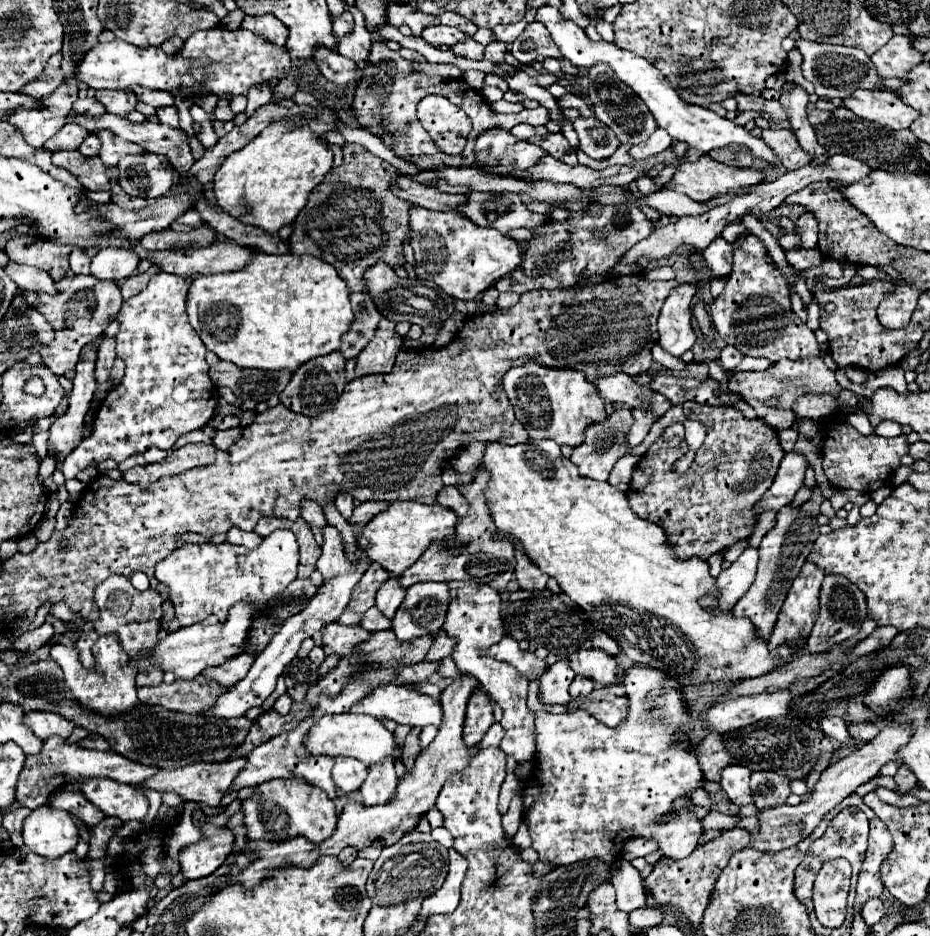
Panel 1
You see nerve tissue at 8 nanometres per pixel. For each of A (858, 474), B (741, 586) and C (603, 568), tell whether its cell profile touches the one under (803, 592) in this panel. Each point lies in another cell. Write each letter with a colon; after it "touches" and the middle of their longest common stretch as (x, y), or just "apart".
A: apart
B: apart
C: touches (779, 645)

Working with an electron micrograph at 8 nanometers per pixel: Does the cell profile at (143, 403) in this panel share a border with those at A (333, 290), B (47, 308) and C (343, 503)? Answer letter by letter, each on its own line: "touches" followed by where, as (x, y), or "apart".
A: touches (198, 335)
B: touches (119, 309)
C: apart

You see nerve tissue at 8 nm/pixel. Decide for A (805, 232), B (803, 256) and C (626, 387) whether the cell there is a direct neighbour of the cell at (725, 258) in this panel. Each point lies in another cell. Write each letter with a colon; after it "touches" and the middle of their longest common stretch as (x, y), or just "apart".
A: apart
B: apart
C: apart

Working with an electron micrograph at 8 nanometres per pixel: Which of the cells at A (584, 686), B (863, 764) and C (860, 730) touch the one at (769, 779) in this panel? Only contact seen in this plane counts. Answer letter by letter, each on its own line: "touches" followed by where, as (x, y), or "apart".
A: apart
B: touches (773, 806)
C: apart

